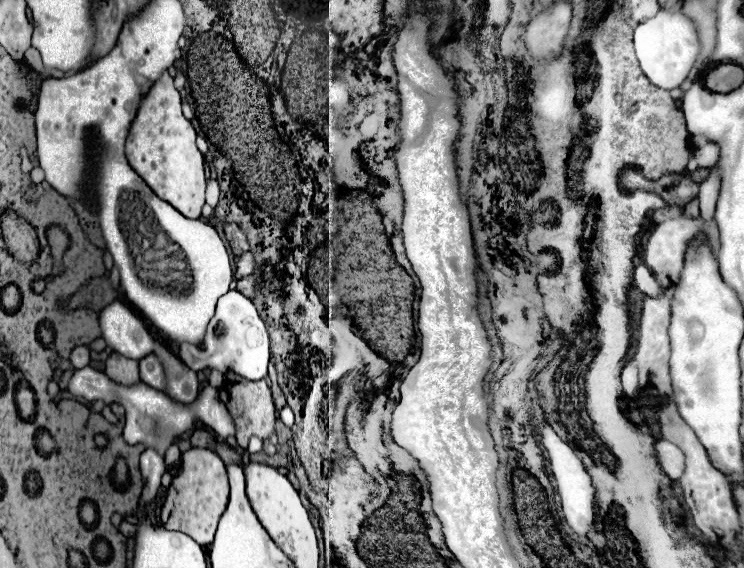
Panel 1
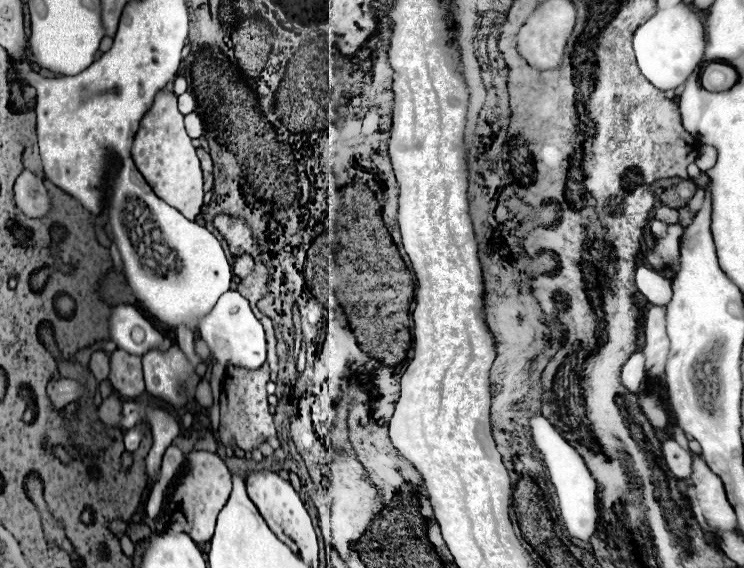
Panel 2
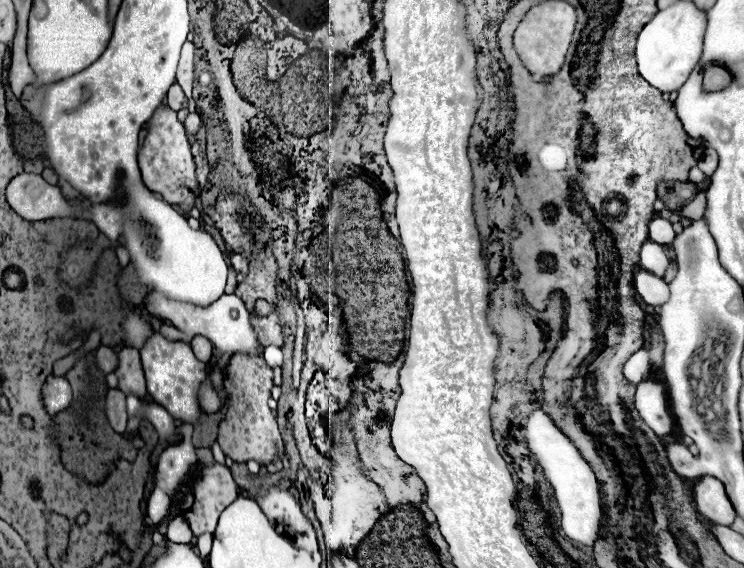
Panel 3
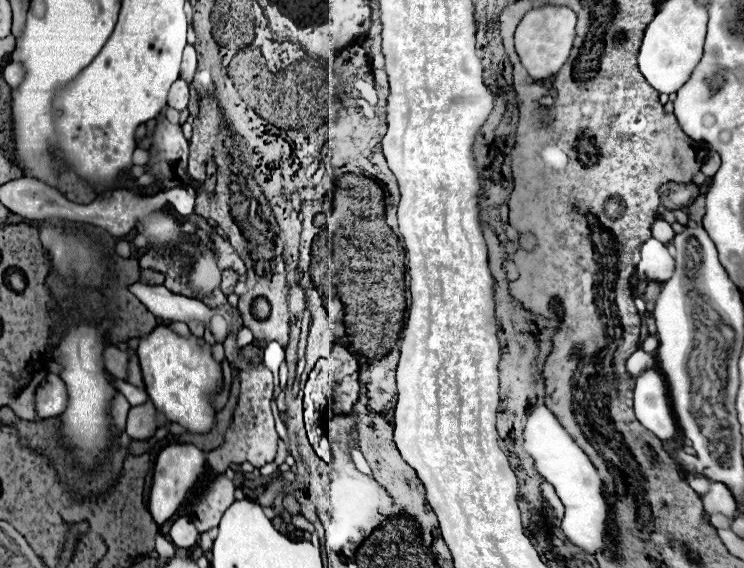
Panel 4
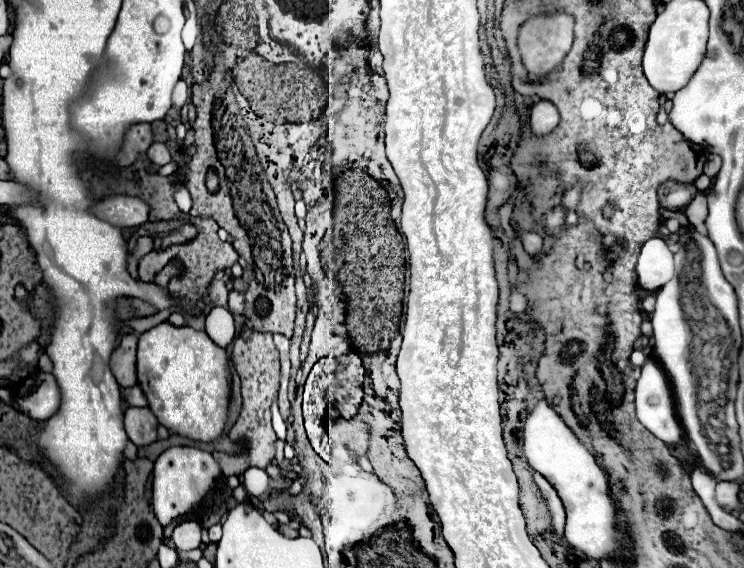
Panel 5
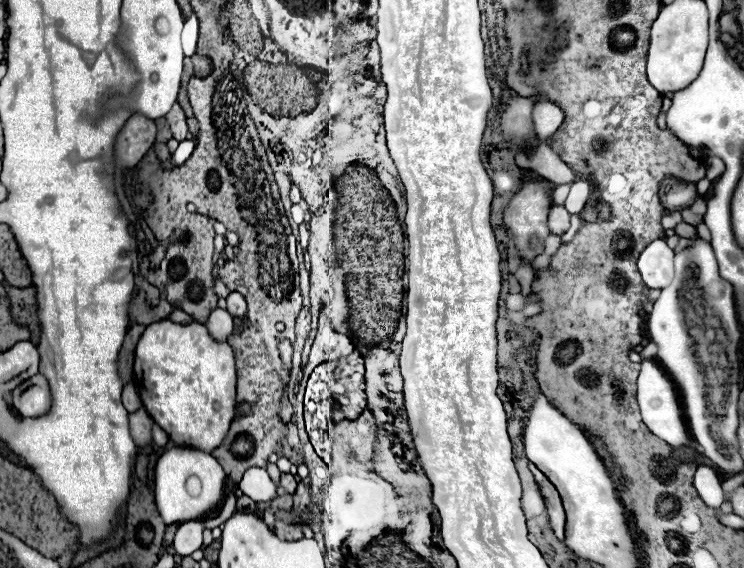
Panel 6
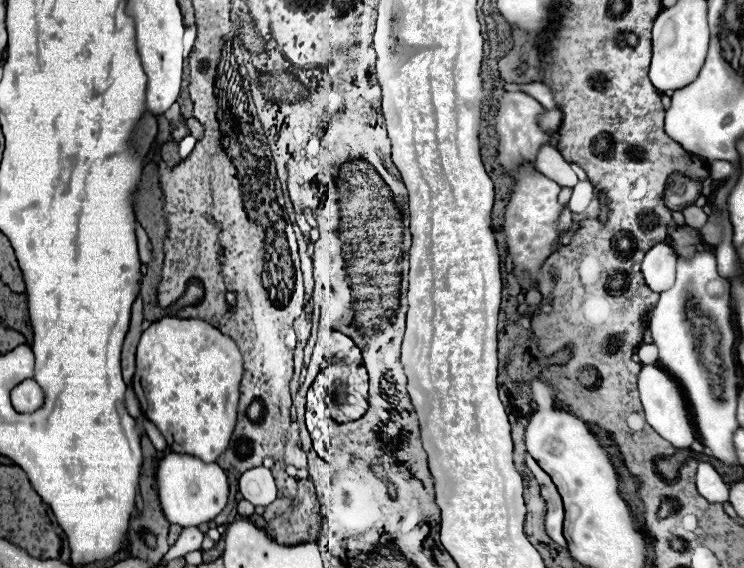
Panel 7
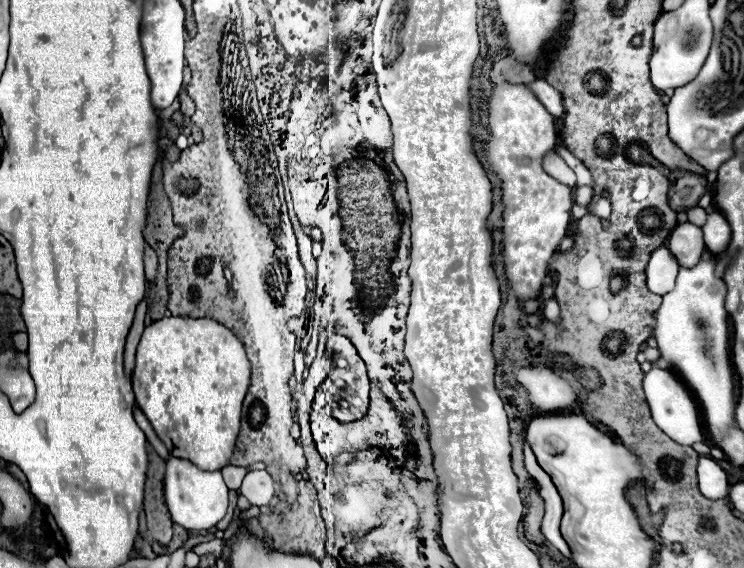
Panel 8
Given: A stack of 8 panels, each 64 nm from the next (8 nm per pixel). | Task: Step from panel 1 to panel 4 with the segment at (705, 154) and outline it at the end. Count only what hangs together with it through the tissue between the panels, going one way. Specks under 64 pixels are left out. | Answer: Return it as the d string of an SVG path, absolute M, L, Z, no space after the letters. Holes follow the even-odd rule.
M710 151L707 155L706 162L702 164L702 174L704 176L714 176L721 165L721 158L715 151ZM714 154L714 156L712 156Z

